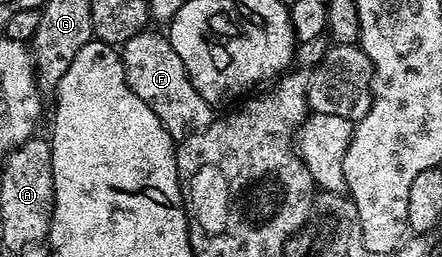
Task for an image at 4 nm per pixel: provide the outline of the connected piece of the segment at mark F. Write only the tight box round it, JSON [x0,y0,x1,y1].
[122,31,214,142]

